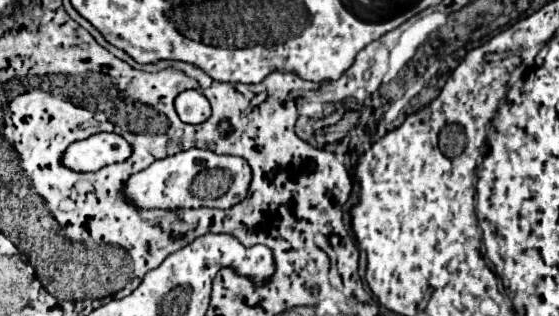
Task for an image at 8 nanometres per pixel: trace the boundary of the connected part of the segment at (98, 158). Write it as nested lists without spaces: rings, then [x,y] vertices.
[[[93,134],[73,142],[63,156],[63,164],[75,172],[95,172],[103,166],[125,162],[131,156],[131,144],[119,134]]]

